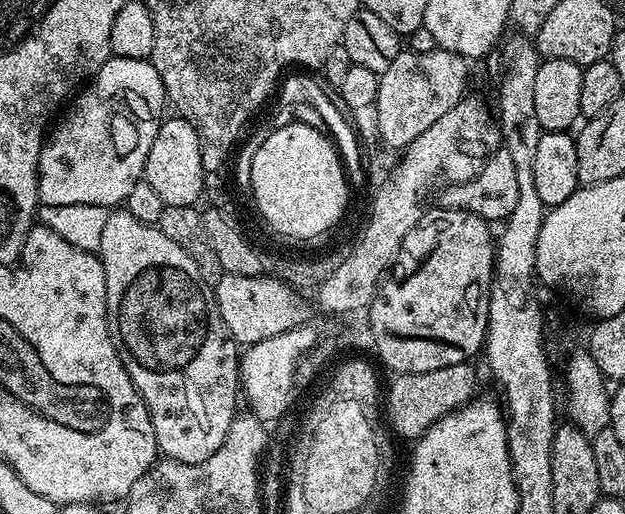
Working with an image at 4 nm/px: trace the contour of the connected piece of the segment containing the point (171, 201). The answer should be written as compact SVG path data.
M179 117L165 118L154 137L154 145L150 145L142 177L150 181L158 197L162 197L165 207L191 207L199 204L200 194L204 191L206 172L202 165L200 138L194 125Z

